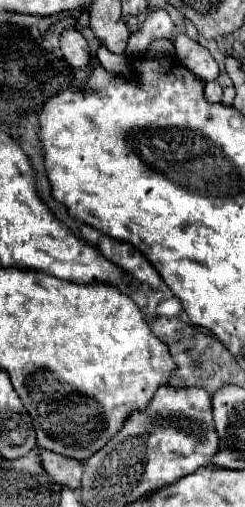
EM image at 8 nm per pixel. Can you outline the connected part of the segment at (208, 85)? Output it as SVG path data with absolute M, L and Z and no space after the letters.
M206 81L203 92L205 92L207 102L213 102L215 104L222 101L223 88L217 81Z

